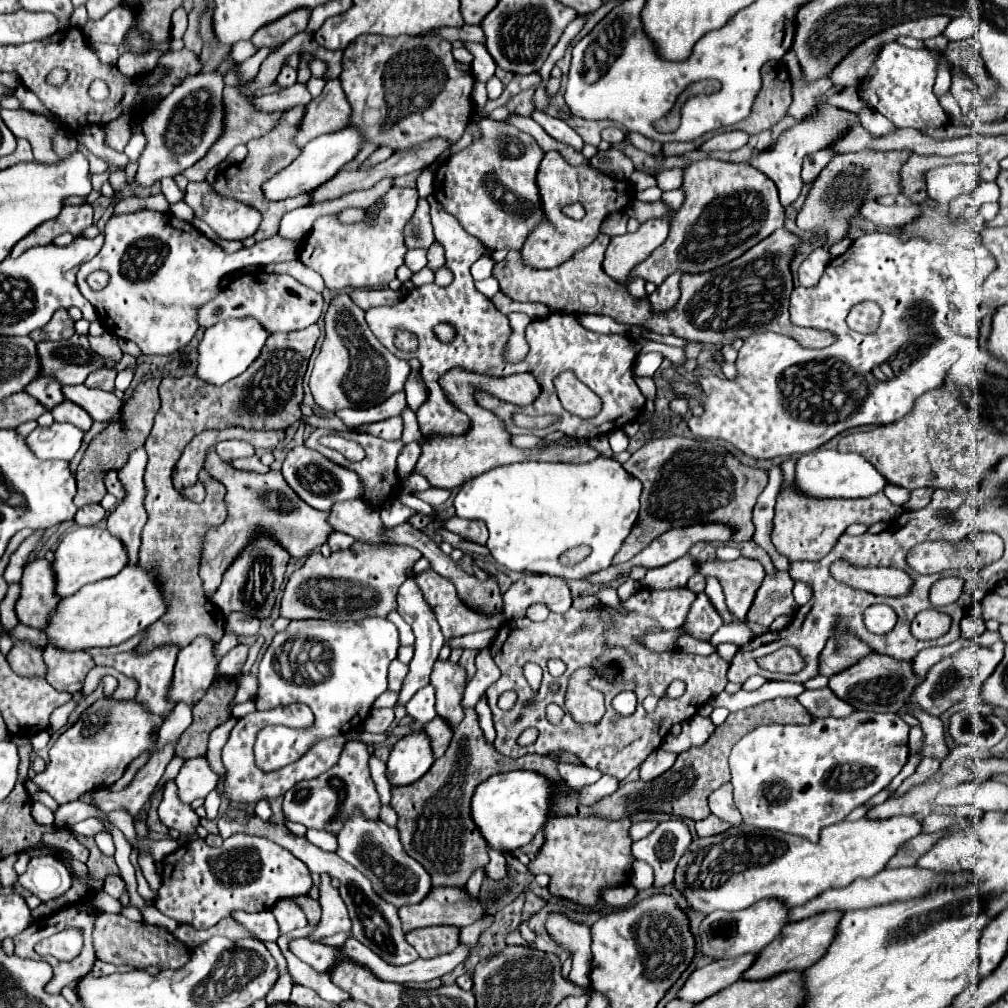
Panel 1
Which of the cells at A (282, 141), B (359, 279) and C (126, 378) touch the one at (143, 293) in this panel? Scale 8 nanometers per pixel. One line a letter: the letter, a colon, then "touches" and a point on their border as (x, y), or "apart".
A: touches (267, 237)
B: touches (298, 249)
C: apart

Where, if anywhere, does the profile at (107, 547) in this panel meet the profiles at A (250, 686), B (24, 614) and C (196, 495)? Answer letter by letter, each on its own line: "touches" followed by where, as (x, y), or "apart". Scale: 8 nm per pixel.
A: apart
B: touches (54, 581)
C: apart

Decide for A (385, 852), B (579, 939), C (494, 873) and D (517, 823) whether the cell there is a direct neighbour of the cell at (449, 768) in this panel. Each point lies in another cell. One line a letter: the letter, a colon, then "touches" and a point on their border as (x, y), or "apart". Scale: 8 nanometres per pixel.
A: touches (413, 857)
B: apart
C: touches (488, 858)
D: touches (492, 776)

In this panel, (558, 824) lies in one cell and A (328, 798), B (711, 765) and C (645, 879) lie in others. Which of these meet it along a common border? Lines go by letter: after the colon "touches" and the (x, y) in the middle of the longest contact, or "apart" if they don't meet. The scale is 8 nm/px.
A: apart
B: touches (592, 814)
C: touches (631, 871)

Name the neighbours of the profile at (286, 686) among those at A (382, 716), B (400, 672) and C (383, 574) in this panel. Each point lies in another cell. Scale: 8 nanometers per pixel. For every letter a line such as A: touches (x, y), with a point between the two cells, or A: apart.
A: touches (368, 716)
B: touches (387, 672)
C: touches (351, 621)

